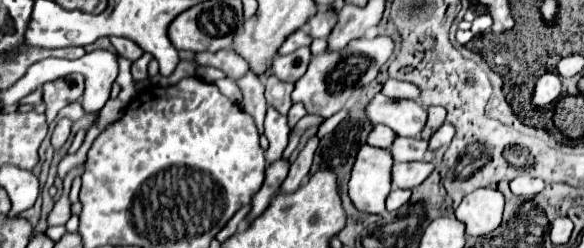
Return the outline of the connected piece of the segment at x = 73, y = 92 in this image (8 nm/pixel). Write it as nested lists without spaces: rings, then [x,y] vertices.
[[[72,73],[68,77],[44,83],[42,89],[44,89],[44,103],[46,103],[46,119],[48,119],[48,123],[52,123],[56,113],[62,107],[66,107],[72,101],[82,97],[82,93],[84,93],[84,77],[80,77],[78,73]]]

